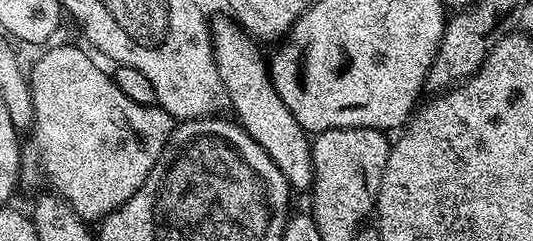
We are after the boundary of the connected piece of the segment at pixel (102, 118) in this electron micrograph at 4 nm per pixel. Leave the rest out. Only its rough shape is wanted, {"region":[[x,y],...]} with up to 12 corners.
{"region":[[79,47],[27,74],[53,189],[97,224],[139,192],[175,119]]}

